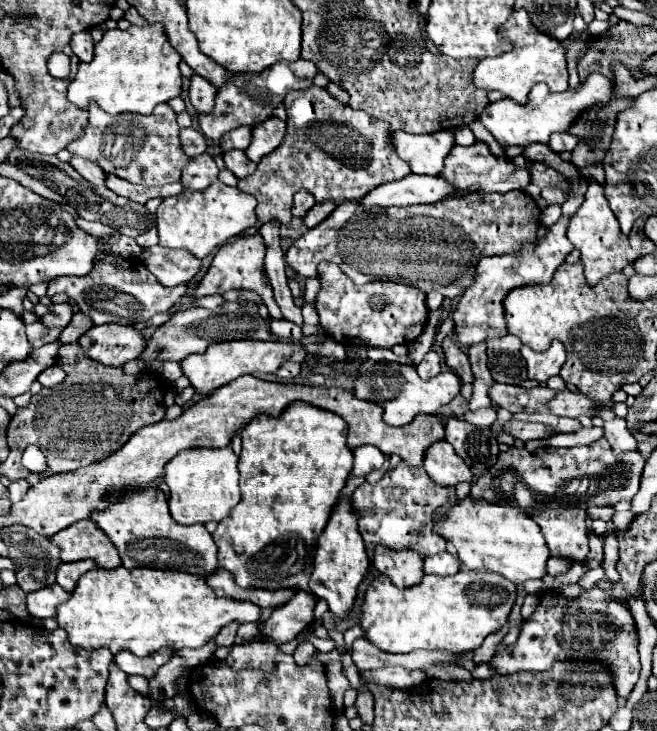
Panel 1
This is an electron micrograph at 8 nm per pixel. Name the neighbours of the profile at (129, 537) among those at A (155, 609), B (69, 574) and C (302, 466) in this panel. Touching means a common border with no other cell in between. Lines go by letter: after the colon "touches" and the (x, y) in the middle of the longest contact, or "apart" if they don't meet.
A: touches (164, 569)
B: apart
C: touches (217, 550)

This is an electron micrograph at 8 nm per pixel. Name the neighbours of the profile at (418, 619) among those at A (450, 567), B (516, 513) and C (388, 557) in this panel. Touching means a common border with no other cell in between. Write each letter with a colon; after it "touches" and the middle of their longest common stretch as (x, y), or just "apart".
A: touches (448, 575)
B: touches (493, 572)
C: touches (398, 586)

